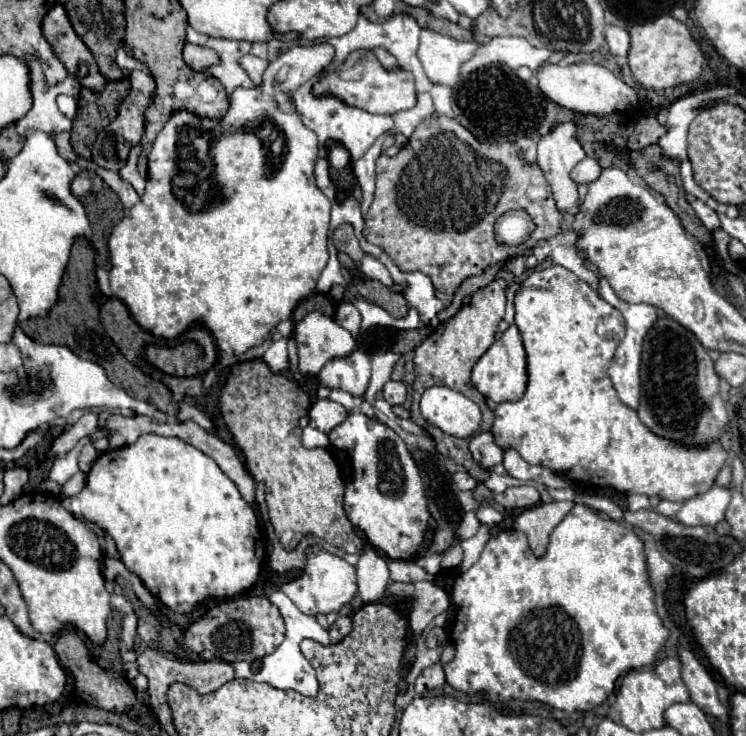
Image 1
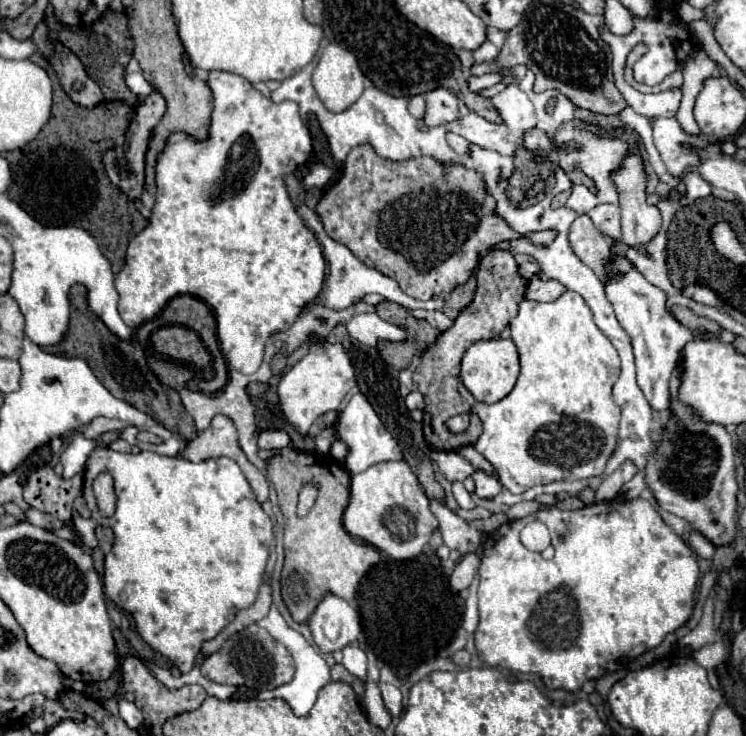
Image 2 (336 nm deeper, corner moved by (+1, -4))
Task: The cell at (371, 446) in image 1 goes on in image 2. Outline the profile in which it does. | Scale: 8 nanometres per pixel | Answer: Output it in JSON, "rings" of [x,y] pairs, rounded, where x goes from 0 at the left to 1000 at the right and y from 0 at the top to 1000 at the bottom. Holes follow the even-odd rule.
{"rings":[[[527,625],[471,644],[468,688],[460,698],[460,715],[471,728],[489,734],[527,761],[548,761],[564,753],[586,715],[586,707],[575,690],[575,677],[548,630],[543,625]]]}

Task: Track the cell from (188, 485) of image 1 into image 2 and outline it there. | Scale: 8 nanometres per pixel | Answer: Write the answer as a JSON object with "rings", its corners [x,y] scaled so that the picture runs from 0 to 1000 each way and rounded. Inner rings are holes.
{"rings":[[[127,609],[119,617],[119,625],[114,630],[114,658],[111,658],[111,677],[122,693],[122,704],[103,704],[98,707],[98,717],[106,726],[106,731],[111,734],[114,742],[127,745],[130,742],[130,731],[127,731],[127,717],[130,715],[146,715],[154,723],[154,736],[151,736],[151,747],[146,755],[141,755],[141,783],[138,783],[138,793],[141,793],[141,810],[149,813],[157,823],[162,823],[165,829],[176,832],[181,848],[184,848],[184,859],[189,861],[189,867],[213,889],[218,889],[221,894],[227,894],[243,913],[253,913],[261,902],[261,891],[269,883],[269,872],[272,870],[283,870],[294,861],[296,853],[302,853],[315,834],[323,826],[331,826],[342,818],[347,793],[355,783],[355,769],[358,769],[358,758],[361,758],[361,739],[366,731],[363,723],[363,707],[361,701],[353,696],[350,685],[345,682],[331,649],[326,647],[326,641],[320,639],[320,633],[310,625],[310,622],[283,622],[283,625],[272,625],[272,628],[253,628],[245,622],[229,622],[229,620],[216,620],[208,614],[186,614],[186,617],[162,617],[154,614],[149,609]],[[135,641],[146,641],[154,652],[154,671],[157,671],[157,693],[149,704],[135,704],[133,690],[130,690],[130,679],[125,671],[125,652],[135,644]]]}

